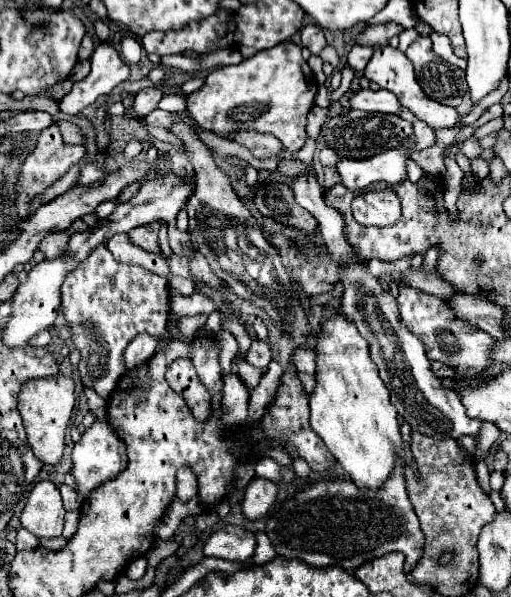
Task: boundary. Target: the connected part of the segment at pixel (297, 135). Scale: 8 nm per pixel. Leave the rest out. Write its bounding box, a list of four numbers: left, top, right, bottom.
[186,40,318,152]

